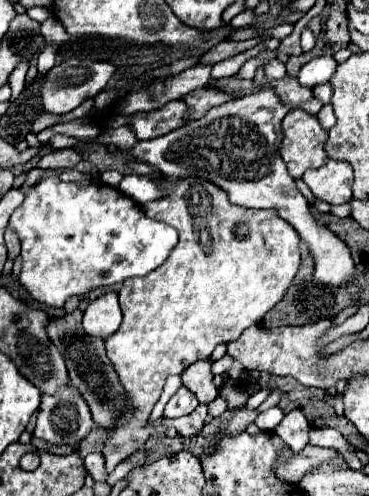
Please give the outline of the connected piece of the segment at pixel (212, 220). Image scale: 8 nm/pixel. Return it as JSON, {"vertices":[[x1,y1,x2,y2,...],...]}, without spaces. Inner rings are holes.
{"vertices":[[161,177,159,181,167,185,171,195,145,203,143,211,147,217,173,225,179,231,179,243,161,267,145,277,127,279,119,291,123,323,115,335,105,339,105,347,107,357,131,399,131,411,125,411,115,421,115,427,107,429,109,435,105,439,103,457,109,473,129,455,141,449,141,445,145,445,145,441,153,435,155,429,149,423,149,415,163,391,165,379,169,375,183,373,191,363,209,359,219,343,235,341,247,327,259,325,263,315,285,295,301,263,298,233,275,211,231,205,219,187,203,179,169,179,167,183,167,177]]}

